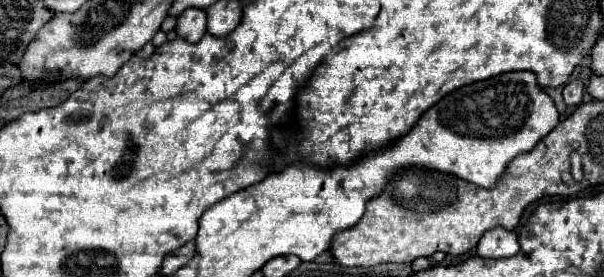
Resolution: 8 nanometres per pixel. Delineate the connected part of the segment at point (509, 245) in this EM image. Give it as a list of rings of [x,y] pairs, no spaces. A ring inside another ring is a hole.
[[[503,228],[485,232],[477,244],[477,254],[483,258],[507,258],[515,256],[519,250],[521,248],[517,242],[517,234]]]

